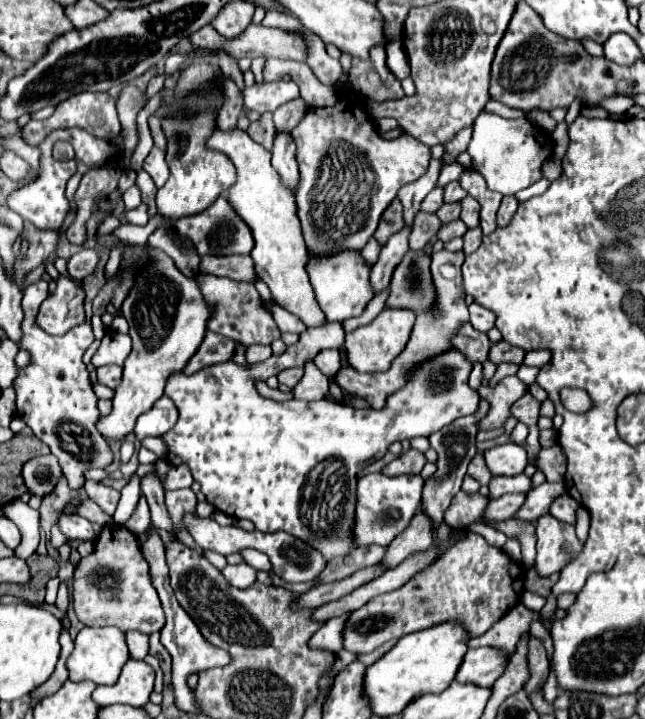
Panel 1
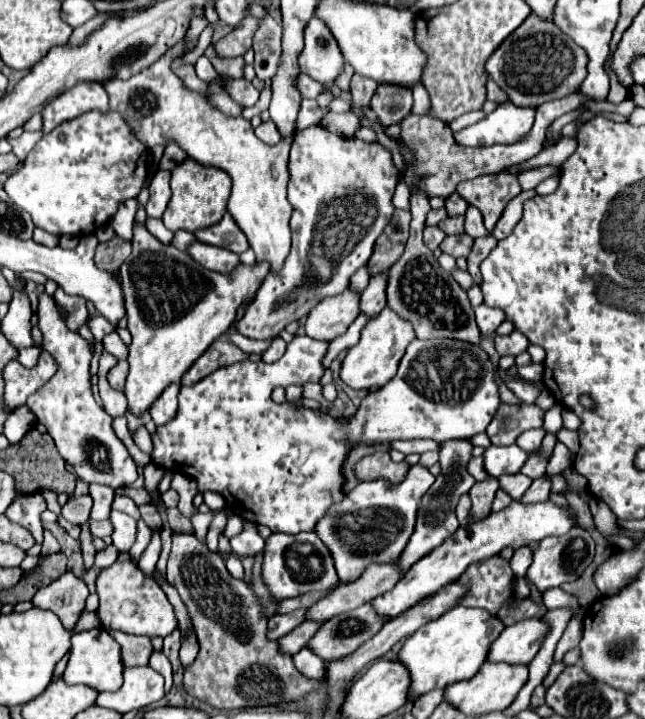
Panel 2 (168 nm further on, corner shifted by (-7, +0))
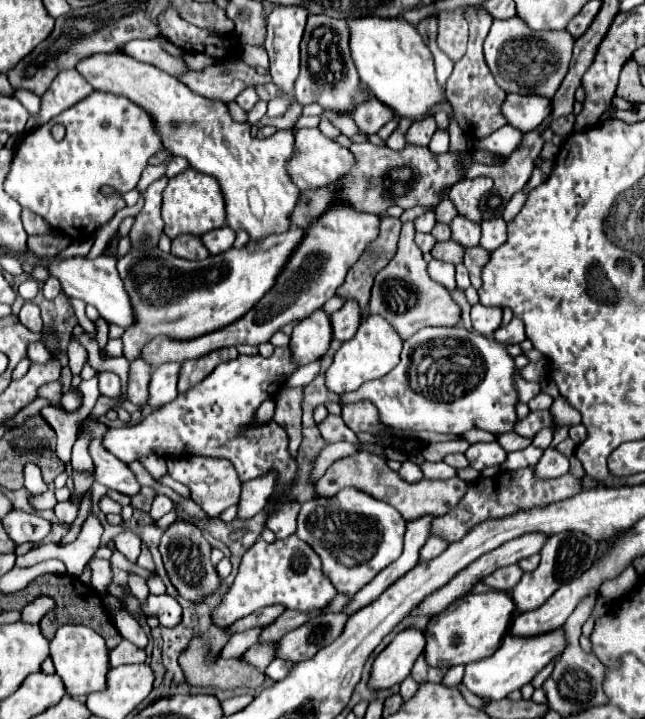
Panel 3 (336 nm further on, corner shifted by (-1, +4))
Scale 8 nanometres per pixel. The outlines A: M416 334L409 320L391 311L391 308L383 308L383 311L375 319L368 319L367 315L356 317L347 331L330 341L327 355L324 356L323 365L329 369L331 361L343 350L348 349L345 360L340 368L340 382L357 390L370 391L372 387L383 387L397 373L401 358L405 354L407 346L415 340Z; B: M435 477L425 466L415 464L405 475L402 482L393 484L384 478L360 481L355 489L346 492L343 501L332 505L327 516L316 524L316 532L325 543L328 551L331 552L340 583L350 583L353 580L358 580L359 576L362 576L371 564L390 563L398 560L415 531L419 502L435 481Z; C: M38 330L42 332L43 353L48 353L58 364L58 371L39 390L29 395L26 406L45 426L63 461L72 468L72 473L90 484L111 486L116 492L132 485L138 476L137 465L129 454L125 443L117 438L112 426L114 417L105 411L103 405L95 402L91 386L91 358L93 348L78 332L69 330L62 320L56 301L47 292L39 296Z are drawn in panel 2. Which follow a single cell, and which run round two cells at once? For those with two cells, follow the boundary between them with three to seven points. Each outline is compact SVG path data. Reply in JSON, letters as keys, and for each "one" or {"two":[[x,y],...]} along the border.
{"A":{"two":[[369,319],[362,327],[358,341],[347,348]]},"B":"one","C":"one"}

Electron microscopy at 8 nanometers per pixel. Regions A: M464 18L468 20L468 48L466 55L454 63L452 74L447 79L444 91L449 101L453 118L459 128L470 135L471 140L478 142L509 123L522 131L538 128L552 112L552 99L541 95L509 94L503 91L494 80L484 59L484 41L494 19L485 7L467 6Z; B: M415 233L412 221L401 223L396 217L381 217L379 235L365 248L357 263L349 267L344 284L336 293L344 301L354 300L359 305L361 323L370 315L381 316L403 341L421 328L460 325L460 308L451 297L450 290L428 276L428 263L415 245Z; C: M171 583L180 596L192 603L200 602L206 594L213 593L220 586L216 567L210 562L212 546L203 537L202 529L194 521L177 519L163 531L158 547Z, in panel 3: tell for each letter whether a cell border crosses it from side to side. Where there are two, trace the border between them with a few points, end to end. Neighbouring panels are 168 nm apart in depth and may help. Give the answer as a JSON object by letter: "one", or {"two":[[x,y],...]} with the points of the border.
{"A":{"two":[[507,93],[501,105],[501,112],[508,122]]},"B":{"two":[[402,223],[395,253],[373,279],[367,305],[367,311],[370,314]]},"C":"one"}

